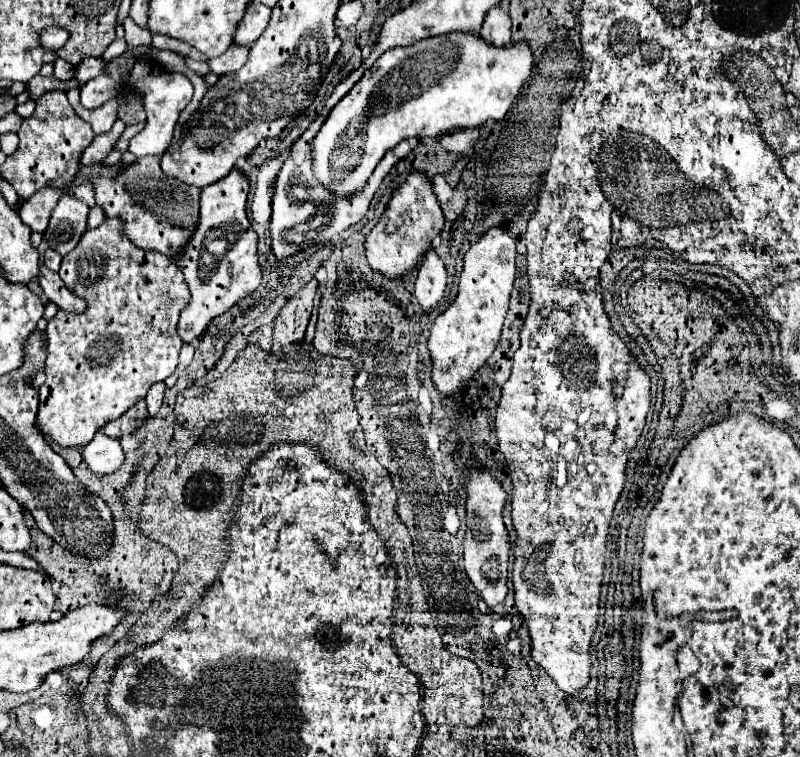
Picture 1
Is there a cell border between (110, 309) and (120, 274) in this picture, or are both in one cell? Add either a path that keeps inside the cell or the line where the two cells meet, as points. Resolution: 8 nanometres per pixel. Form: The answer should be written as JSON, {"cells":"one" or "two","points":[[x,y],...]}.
{"cells":"one","points":[[110,289]]}

